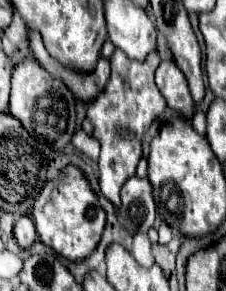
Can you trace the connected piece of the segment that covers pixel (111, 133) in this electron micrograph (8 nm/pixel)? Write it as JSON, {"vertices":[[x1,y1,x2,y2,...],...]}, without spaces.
{"vertices":[[114,48,114,54,110,58,112,74,106,84,106,88,88,102,88,120,94,126,92,136,100,142,100,188,102,194,114,204,120,206,120,188,128,176,134,176,138,162,144,158,142,154,142,138,152,126,152,122,158,118,158,114,164,112,166,100,160,94,160,90,154,84,154,72,160,66,162,58,158,50,152,50,150,56,142,62,130,60,120,48]]}

